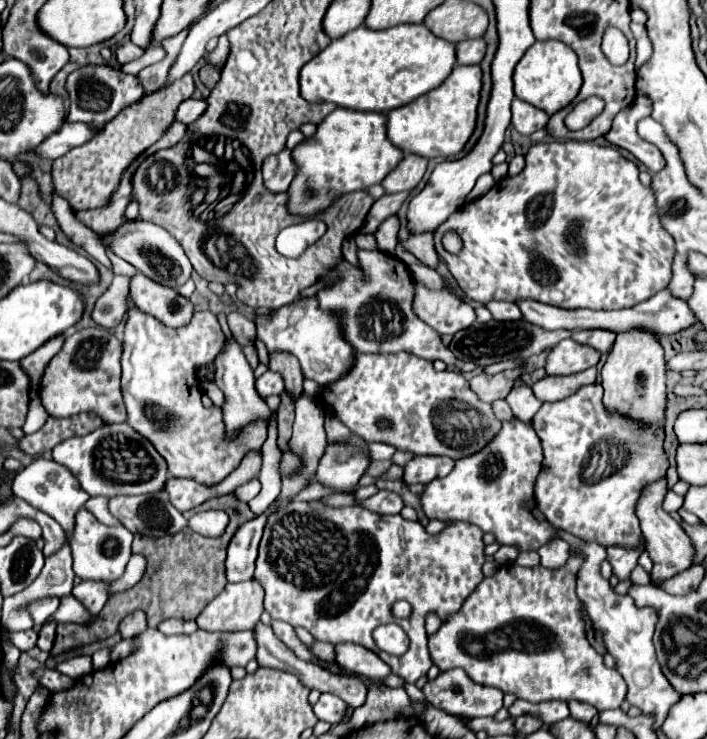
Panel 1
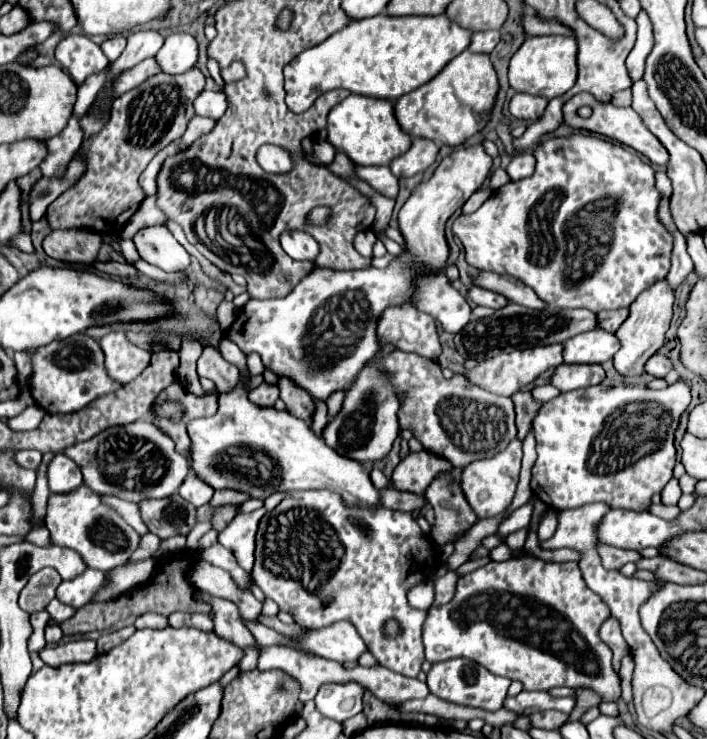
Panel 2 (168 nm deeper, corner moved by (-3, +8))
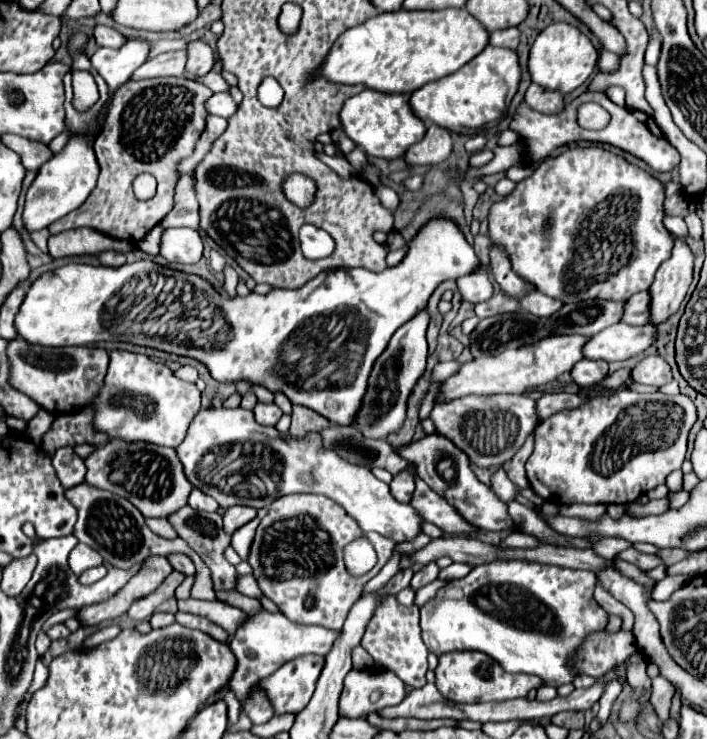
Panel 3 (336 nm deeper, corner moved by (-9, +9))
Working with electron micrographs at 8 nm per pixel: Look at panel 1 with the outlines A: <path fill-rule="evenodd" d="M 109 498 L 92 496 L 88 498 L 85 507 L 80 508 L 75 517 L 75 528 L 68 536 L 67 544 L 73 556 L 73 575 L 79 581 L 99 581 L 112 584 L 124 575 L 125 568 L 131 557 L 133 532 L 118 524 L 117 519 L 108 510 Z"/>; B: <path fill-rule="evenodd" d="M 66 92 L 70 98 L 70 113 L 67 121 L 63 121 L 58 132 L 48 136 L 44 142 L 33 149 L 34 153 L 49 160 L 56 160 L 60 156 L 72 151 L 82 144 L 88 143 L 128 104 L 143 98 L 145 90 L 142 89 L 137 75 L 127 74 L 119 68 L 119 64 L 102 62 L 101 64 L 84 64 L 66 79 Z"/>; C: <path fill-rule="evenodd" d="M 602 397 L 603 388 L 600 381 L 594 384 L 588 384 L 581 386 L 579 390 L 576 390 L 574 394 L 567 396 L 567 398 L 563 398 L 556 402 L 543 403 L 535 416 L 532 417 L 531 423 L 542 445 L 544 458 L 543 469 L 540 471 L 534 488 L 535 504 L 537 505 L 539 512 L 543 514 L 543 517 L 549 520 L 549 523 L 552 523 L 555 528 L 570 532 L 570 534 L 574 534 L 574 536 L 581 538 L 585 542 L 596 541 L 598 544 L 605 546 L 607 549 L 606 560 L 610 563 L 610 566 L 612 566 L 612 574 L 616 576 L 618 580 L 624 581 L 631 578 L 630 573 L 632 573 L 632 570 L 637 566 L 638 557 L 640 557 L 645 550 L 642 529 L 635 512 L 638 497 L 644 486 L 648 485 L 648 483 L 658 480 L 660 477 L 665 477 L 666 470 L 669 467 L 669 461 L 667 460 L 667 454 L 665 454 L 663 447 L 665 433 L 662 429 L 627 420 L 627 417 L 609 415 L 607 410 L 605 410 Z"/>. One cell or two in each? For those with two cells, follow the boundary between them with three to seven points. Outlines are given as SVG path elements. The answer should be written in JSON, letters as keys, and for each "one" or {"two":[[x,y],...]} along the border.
{"A":{"two":[[84,507],[103,523],[117,524]]},"B":{"two":[[67,121],[87,122],[101,128]]},"C":{"two":[[643,544],[635,548],[618,546],[606,548]]}}

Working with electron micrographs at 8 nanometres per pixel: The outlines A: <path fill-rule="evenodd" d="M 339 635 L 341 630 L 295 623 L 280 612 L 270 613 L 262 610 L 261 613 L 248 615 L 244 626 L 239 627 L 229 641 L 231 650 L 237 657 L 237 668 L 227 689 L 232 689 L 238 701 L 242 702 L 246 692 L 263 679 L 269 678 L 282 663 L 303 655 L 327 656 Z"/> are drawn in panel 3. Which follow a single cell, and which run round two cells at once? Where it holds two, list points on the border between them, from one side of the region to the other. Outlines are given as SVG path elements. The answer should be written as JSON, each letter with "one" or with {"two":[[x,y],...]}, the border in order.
{"A":"one"}

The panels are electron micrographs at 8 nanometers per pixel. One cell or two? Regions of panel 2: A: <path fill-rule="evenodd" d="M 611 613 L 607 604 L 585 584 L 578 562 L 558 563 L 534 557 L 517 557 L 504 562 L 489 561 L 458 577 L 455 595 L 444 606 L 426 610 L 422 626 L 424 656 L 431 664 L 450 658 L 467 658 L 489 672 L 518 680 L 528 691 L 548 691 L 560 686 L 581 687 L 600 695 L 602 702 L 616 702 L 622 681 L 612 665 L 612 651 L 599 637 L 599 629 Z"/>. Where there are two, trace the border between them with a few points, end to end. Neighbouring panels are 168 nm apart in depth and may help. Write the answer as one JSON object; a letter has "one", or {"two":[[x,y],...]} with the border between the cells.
{"A":"one"}

